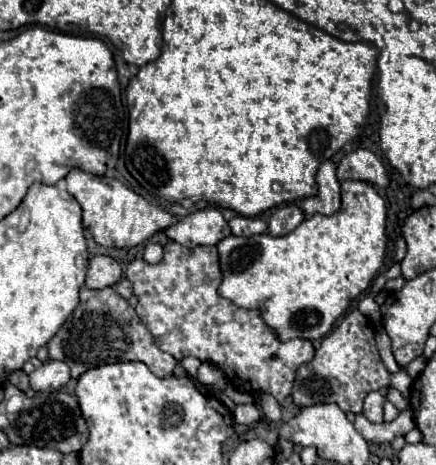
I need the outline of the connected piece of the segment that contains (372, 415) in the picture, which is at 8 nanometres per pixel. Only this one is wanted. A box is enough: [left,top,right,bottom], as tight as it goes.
[363,391,385,423]

